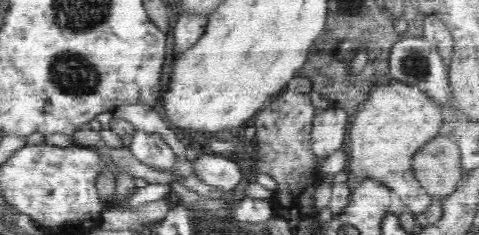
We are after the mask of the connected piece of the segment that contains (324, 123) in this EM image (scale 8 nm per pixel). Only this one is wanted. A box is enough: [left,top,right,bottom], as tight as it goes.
[311,107,348,158]

